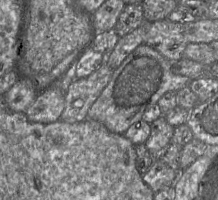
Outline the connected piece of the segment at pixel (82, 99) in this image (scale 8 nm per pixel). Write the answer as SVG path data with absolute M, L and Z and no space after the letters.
M103 63L85 78L75 79L65 94L65 108L60 120L67 123L81 122L101 92L107 86L114 70Z

